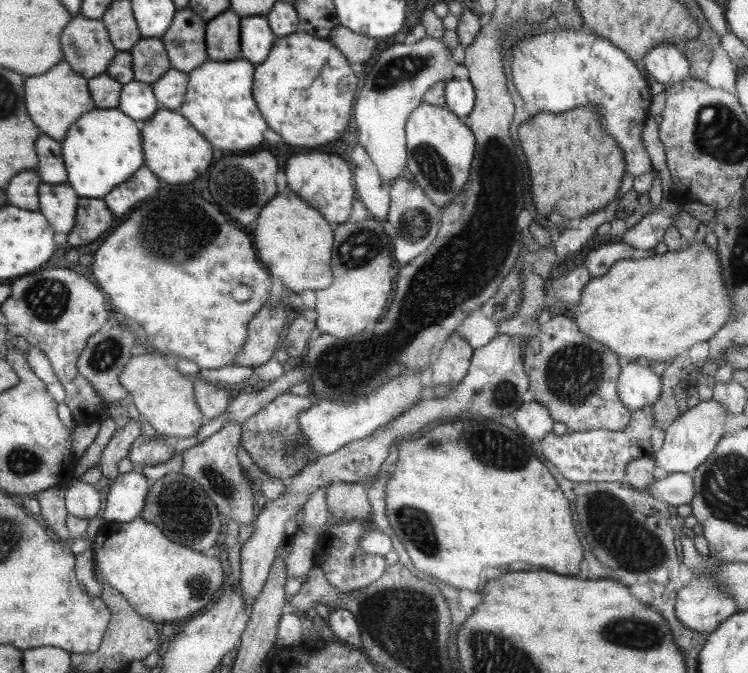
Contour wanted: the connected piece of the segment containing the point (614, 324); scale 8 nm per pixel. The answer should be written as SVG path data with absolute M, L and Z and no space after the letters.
M689 242L689 245L684 245L683 248L673 252L667 251L638 260L627 258L614 262L605 274L587 281L587 284L581 289L575 308L573 310L568 309L567 314L569 317L573 317L579 332L598 341L599 344L607 344L607 348L611 348L611 352L615 352L620 362L641 361L650 364L651 362L670 362L676 356L685 355L695 342L708 341L729 320L730 308L732 307L729 300L729 292L726 292L725 281L722 280L721 264L718 263L718 252L712 251L703 242Z

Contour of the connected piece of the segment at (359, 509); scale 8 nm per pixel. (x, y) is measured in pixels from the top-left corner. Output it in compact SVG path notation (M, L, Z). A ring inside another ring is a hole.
M330 483L325 490L328 521L368 520L370 504L366 500L366 490L357 483Z

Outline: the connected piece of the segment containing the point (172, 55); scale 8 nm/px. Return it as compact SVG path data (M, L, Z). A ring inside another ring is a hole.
M191 9L177 10L169 30L159 38L165 45L170 68L189 74L207 60L206 28Z

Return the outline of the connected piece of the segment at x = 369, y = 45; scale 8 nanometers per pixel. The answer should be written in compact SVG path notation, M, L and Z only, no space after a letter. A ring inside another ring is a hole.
M341 23L330 32L327 40L335 44L335 48L339 48L339 52L343 52L347 60L351 60L351 64L361 64L369 60L375 50L375 40L365 38L362 34L355 34Z

